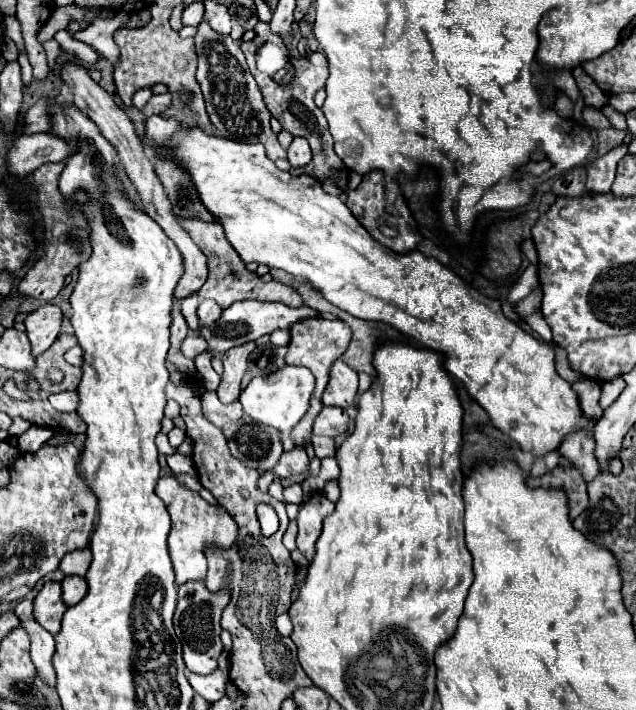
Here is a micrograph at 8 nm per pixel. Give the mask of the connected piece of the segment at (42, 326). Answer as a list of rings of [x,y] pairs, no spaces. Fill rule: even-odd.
[[[44,304],[38,310],[30,312],[24,320],[28,328],[28,338],[32,342],[32,354],[38,356],[52,346],[62,328],[64,312],[54,304]]]

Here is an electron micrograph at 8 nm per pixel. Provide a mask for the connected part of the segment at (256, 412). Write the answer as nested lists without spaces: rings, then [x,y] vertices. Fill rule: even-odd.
[[[284,366],[270,376],[254,378],[248,388],[240,394],[244,412],[254,420],[274,426],[280,432],[290,432],[300,418],[308,412],[310,396],[314,390],[314,374],[304,366]]]

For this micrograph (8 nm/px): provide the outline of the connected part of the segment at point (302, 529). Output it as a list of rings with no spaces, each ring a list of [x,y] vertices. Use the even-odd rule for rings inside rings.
[[[320,492],[320,494],[312,494],[310,500],[298,512],[296,546],[306,556],[308,562],[312,562],[314,558],[314,546],[316,546],[316,540],[320,538],[322,522],[328,514],[332,514],[332,510],[334,510],[334,504]]]

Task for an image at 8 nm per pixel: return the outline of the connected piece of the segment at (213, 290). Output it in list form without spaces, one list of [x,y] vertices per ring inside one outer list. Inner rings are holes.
[[[186,218],[186,232],[196,242],[196,246],[204,252],[204,256],[208,258],[208,280],[198,292],[200,298],[210,298],[220,308],[228,308],[230,304],[234,304],[238,300],[250,300],[250,298],[262,300],[262,302],[274,302],[276,300],[276,302],[284,302],[288,306],[302,306],[304,304],[300,294],[292,286],[286,286],[286,284],[276,282],[276,280],[264,282],[256,272],[248,272],[244,262],[236,254],[236,250],[232,250],[232,244],[228,244],[220,222],[216,222],[216,220],[214,222],[200,222],[196,218]]]

